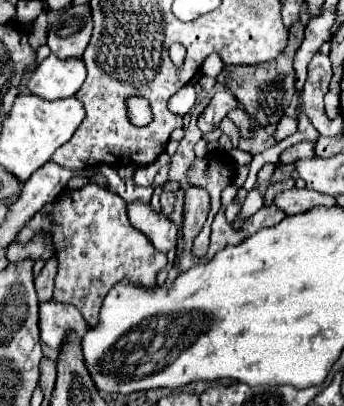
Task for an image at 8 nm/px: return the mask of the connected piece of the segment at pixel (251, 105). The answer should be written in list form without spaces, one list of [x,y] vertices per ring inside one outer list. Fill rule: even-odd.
[[[297,21],[289,27],[289,41],[287,47],[283,51],[283,55],[275,57],[273,61],[267,63],[259,63],[259,65],[237,65],[237,67],[223,67],[223,71],[219,73],[217,81],[223,83],[235,97],[237,101],[243,105],[243,109],[247,113],[253,115],[255,123],[259,127],[265,127],[267,115],[265,113],[285,113],[285,109],[291,105],[293,95],[295,95],[295,71],[293,71],[293,55],[299,49],[301,41],[303,41],[303,23]]]

